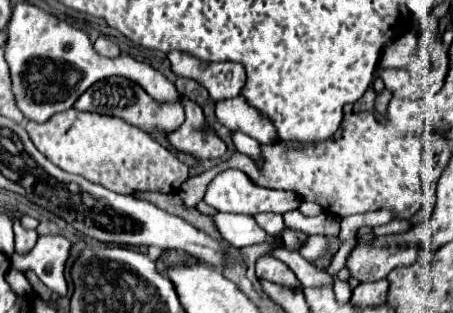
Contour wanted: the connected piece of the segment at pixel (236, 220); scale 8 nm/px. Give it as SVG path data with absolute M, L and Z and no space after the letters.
M216 213L214 221L216 221L216 227L220 229L222 237L236 247L273 242L276 247L284 248L283 241L277 240L274 235L268 235L264 229L260 229L258 223L254 221L254 217Z

